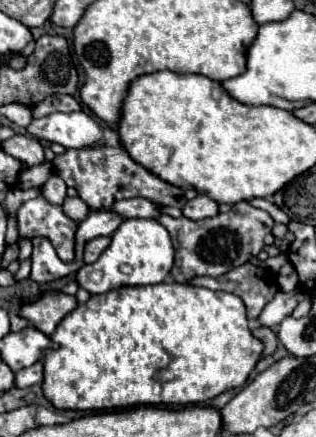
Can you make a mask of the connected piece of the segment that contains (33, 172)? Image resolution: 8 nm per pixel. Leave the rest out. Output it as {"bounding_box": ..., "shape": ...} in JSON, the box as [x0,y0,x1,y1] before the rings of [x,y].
{"bounding_box":[19,165,53,189],"shape":[[[37,165],[37,167],[31,167],[29,171],[25,171],[19,177],[19,189],[31,189],[31,187],[43,185],[47,181],[47,177],[51,175],[51,169],[53,169],[53,165]]]}

